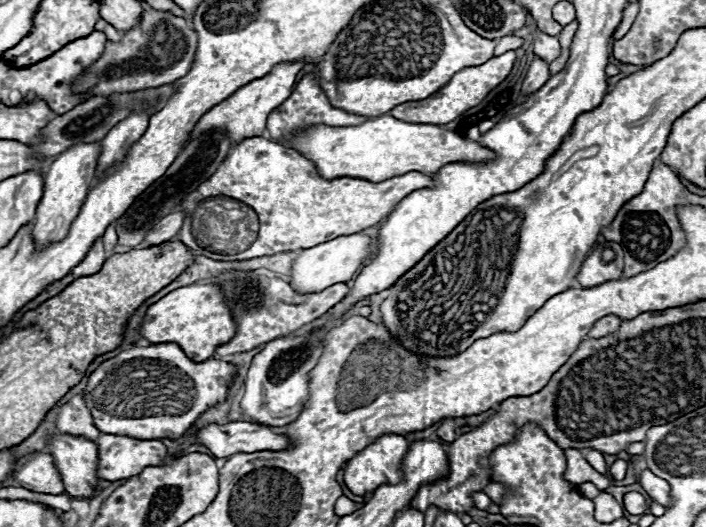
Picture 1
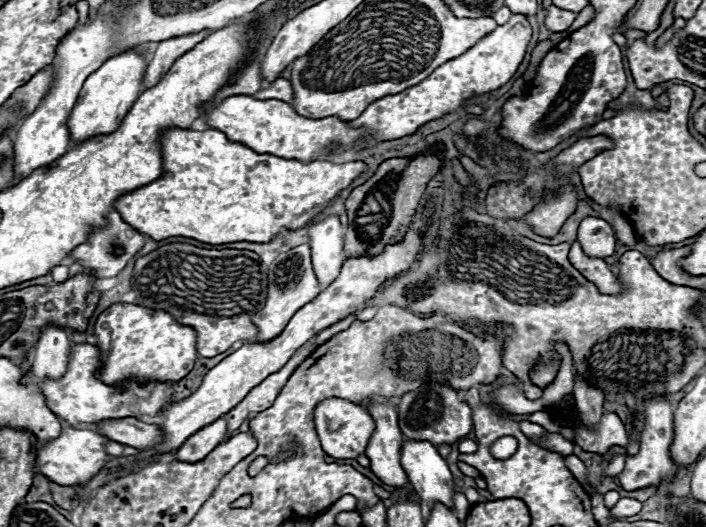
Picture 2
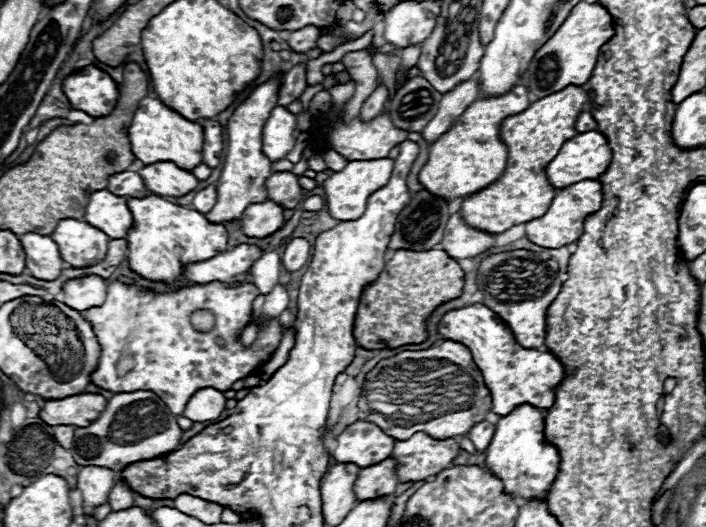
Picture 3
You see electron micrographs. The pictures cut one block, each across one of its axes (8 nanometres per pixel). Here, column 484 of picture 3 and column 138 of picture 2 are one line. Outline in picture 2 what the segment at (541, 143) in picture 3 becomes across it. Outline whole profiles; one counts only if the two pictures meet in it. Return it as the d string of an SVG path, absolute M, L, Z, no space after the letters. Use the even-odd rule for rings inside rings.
M166 128L160 132L160 150L164 172L158 180L136 188L114 202L114 210L122 214L122 220L140 234L152 240L164 240L170 236L194 238L208 244L226 242L270 242L280 228L302 228L312 218L316 218L328 202L350 182L366 172L364 162L332 164L326 160L300 162L292 158L280 158L272 154L258 154L252 148L232 142L220 130L186 130L186 128Z

